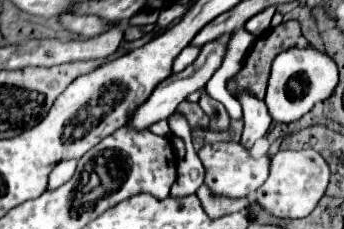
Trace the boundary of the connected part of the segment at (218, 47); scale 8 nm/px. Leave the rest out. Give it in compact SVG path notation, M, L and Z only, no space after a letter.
M218 37L218 39L210 41L210 43L206 43L206 45L202 47L198 59L196 59L192 65L188 65L182 73L172 73L166 81L162 81L162 83L154 89L154 93L150 95L150 99L148 99L144 105L140 105L136 113L132 113L128 125L136 127L136 129L148 129L148 125L152 125L154 121L168 119L168 117L176 111L176 107L178 107L190 93L202 89L202 87L210 81L210 77L212 77L212 75L216 73L216 69L222 65L222 59L224 59L224 55L226 55L226 49L228 49L228 39L224 39L224 37Z

